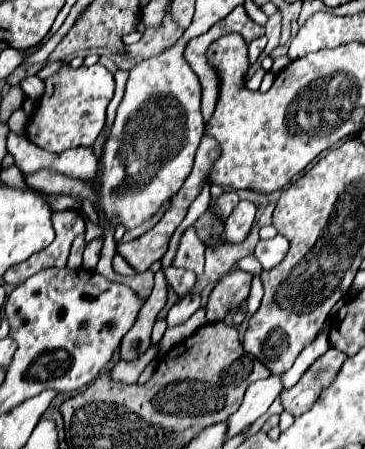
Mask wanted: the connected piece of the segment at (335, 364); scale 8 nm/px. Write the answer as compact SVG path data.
M330 348L322 358L318 358L306 370L306 374L300 378L300 382L294 388L282 390L280 398L282 398L284 410L290 412L292 416L300 416L306 410L310 410L316 398L320 396L320 392L332 384L344 360L346 360L346 354Z

